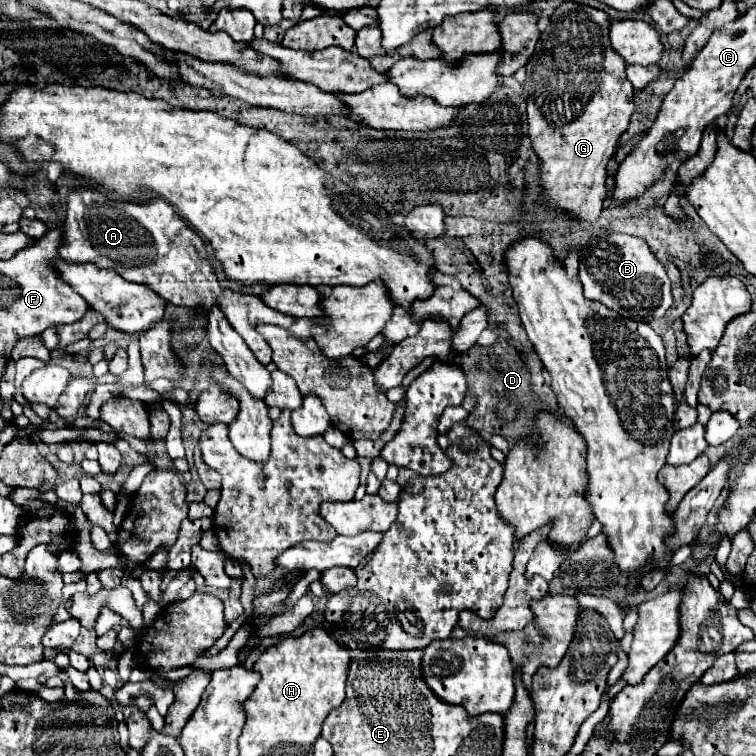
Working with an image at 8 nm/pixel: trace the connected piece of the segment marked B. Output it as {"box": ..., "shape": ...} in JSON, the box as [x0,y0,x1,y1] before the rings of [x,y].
{"box":[579,234,673,320],"shape":[[[603,234],[593,238],[579,252],[579,280],[585,288],[585,298],[605,304],[623,318],[655,320],[661,318],[673,304],[671,282],[663,264],[649,250],[647,242],[627,234]]]}

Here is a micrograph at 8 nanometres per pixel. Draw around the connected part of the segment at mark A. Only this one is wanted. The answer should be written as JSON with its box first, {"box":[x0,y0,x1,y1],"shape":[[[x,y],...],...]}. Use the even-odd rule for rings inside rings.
{"box":[59,188,329,364],"shape":[[[83,188],[71,190],[69,194],[65,244],[59,248],[59,256],[69,264],[91,262],[99,268],[111,268],[125,280],[151,282],[155,292],[165,300],[173,300],[171,304],[175,306],[199,308],[203,312],[211,312],[211,308],[217,306],[261,364],[272,361],[272,351],[265,338],[255,330],[257,322],[277,324],[289,330],[297,340],[311,340],[311,326],[317,322],[329,324],[327,318],[293,318],[269,308],[259,296],[221,288],[215,282],[215,274],[209,258],[205,256],[207,250],[203,244],[203,238],[191,232],[191,228],[187,228],[175,210],[161,198],[155,198],[149,204],[117,202],[107,198],[107,194],[97,188]],[[159,236],[163,236],[163,244],[159,244]]]}

